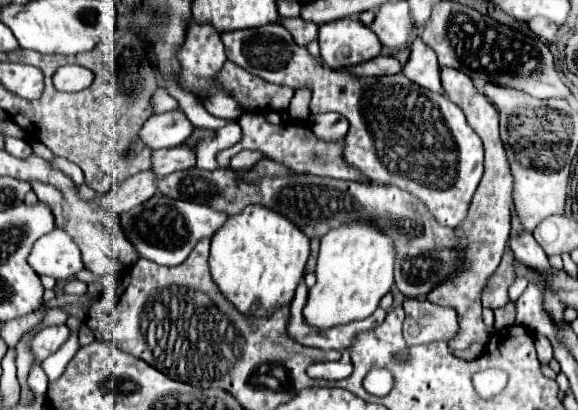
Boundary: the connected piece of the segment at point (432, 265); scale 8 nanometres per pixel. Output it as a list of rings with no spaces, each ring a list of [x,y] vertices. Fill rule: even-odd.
[[[262,159],[250,173],[234,173],[232,169],[176,171],[158,181],[158,191],[172,199],[210,203],[228,215],[240,213],[250,203],[262,203],[292,219],[292,223],[296,223],[308,237],[322,237],[326,231],[342,225],[342,221],[348,219],[376,219],[378,225],[382,225],[396,243],[398,255],[394,265],[394,279],[404,297],[426,297],[432,287],[438,287],[442,281],[450,279],[458,267],[466,265],[464,251],[456,247],[456,231],[450,227],[440,227],[436,217],[428,211],[428,207],[424,207],[424,203],[420,203],[420,199],[392,185],[296,175],[278,163]]]

